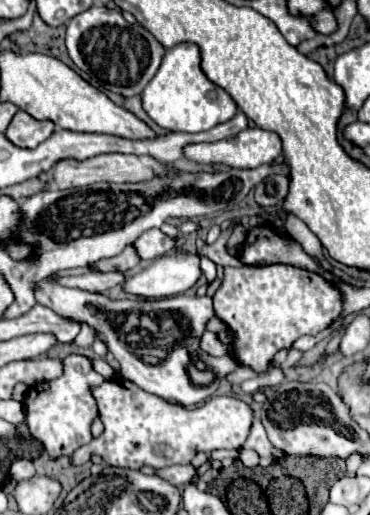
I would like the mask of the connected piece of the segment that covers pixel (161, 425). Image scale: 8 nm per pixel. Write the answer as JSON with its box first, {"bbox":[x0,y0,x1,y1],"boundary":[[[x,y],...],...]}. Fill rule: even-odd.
{"bbox":[71,380,254,470],"boundary":[[[106,380],[90,392],[98,402],[98,416],[104,422],[104,432],[74,452],[71,457],[74,466],[89,460],[91,454],[98,454],[106,466],[132,470],[140,470],[142,466],[166,468],[172,464],[190,464],[198,452],[210,454],[212,450],[234,450],[242,446],[254,418],[250,406],[238,398],[214,396],[204,406],[188,410],[164,402],[128,380]]]}

